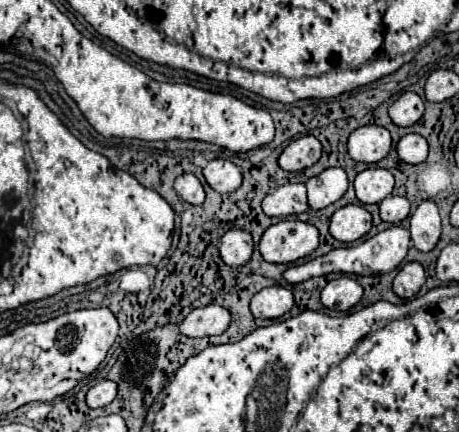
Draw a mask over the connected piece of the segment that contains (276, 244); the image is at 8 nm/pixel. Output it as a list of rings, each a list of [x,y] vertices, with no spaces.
[[[298,219],[270,225],[260,239],[260,255],[270,263],[294,263],[318,247],[318,229]]]

